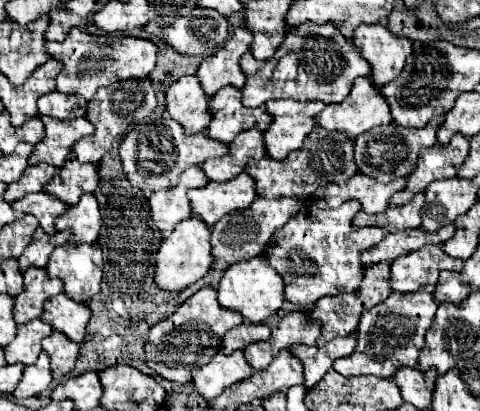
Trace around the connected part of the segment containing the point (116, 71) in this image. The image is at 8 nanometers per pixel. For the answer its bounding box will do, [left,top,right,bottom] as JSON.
[45,28,157,100]

